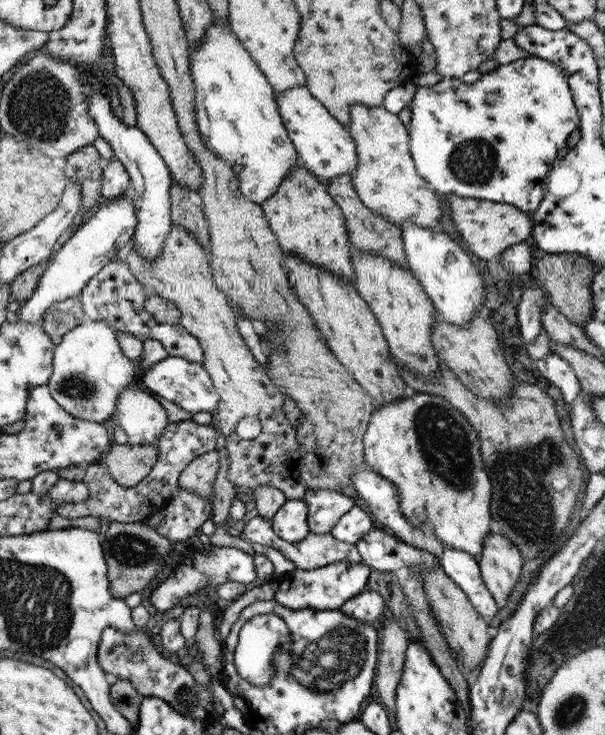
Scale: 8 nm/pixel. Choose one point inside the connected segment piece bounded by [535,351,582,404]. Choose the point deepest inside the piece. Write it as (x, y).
(557, 370)

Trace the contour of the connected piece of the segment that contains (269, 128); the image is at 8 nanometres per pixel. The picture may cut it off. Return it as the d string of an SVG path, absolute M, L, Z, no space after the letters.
M214 18L204 42L198 46L189 44L188 61L194 79L194 108L202 141L234 169L244 197L261 205L276 194L280 182L300 165L268 78L236 38L231 23Z

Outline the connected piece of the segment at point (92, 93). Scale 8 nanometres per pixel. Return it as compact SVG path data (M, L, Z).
M91 86L88 91L88 98L91 99L91 114L99 126L100 134L112 147L114 156L126 167L129 174L131 199L135 205L137 226L131 238L131 244L136 247L144 259L160 256L162 245L172 229L172 216L170 216L170 187L172 177L168 165L156 151L151 139L138 126L124 126L120 118L114 116L110 100L106 94L102 94L98 88Z

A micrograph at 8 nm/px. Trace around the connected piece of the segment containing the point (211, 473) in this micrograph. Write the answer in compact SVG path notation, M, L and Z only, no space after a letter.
M217 449L196 457L180 473L179 487L212 501L212 482L220 467L218 460Z

